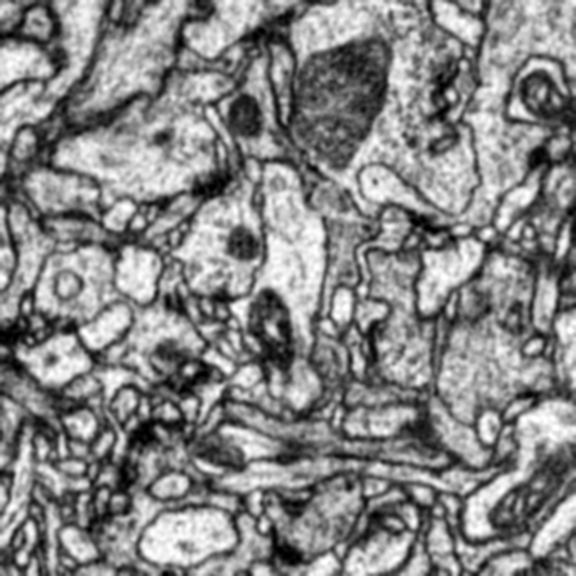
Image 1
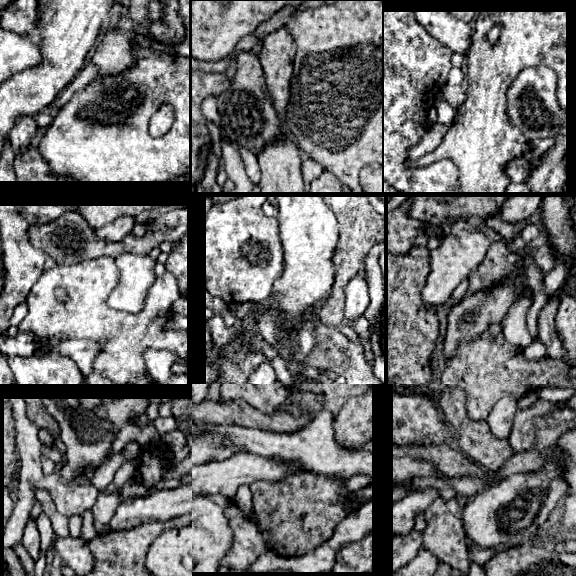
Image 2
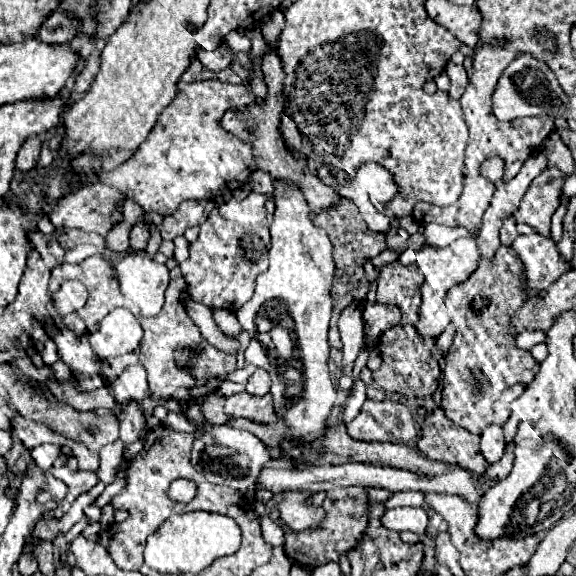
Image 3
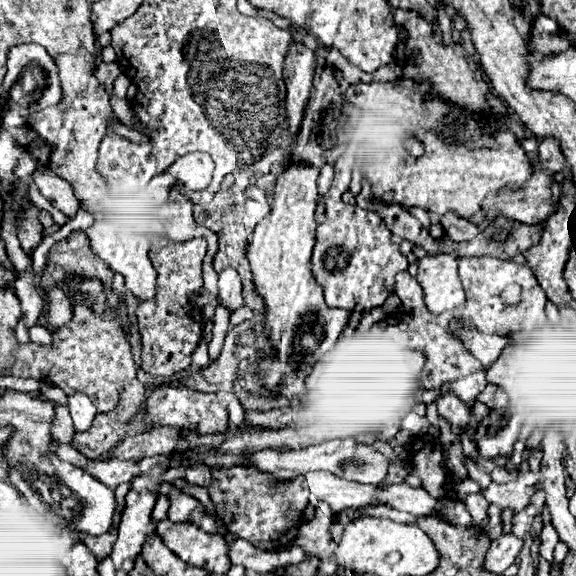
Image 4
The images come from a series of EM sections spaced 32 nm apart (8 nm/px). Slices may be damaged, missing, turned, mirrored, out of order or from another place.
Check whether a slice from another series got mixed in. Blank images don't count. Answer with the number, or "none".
none

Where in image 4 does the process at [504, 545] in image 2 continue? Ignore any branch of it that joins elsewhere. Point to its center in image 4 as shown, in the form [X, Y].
[66, 497]

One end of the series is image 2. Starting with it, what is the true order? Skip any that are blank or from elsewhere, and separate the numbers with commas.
2, 4, 1, 3

